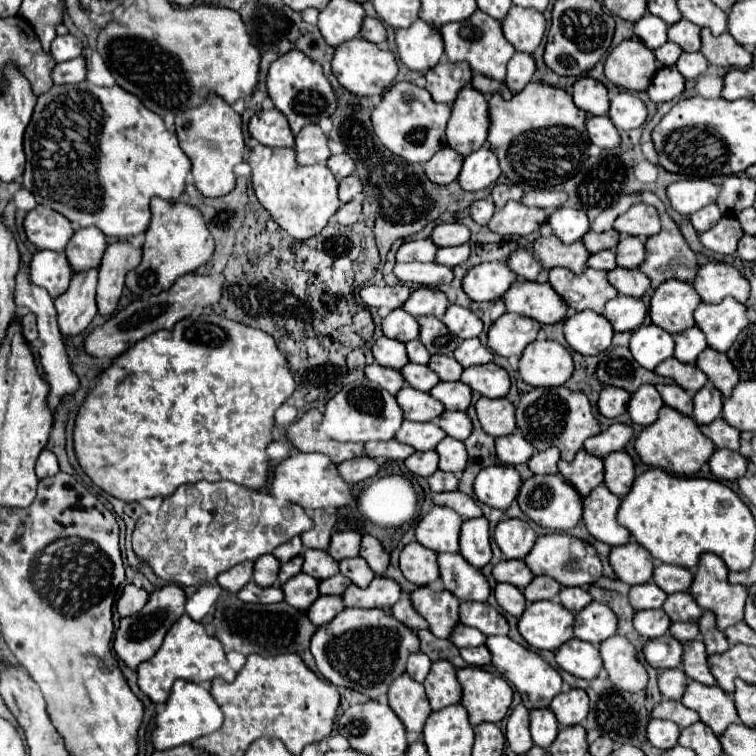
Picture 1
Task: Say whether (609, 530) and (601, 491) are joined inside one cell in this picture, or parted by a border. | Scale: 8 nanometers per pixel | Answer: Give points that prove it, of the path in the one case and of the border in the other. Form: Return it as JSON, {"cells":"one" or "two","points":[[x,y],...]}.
{"cells":"one","points":[[610,509]]}

